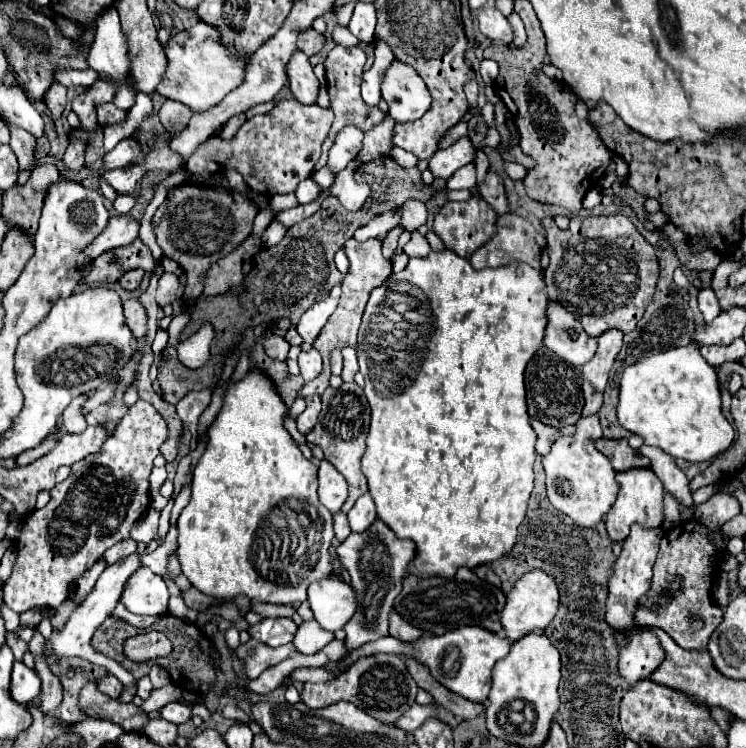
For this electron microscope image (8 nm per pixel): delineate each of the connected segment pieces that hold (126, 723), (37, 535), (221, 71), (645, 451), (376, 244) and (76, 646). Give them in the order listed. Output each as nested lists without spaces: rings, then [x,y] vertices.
[[[94,684],[84,686],[78,704],[86,710],[86,716],[110,720],[122,726],[126,732],[140,732],[148,724],[148,716],[134,704],[124,704],[114,698],[106,698]]]
[[[138,400],[118,422],[114,434],[102,444],[100,452],[76,462],[70,476],[50,490],[50,502],[22,520],[22,532],[16,542],[18,558],[10,578],[4,584],[4,604],[10,610],[22,614],[40,604],[48,608],[60,606],[62,600],[68,598],[72,582],[82,576],[98,558],[102,558],[110,546],[128,538],[134,522],[138,522],[148,510],[148,476],[154,466],[152,462],[158,456],[158,448],[166,438],[168,428],[162,416],[148,402]]]
[[[198,22],[196,26],[174,34],[162,46],[166,50],[168,68],[156,92],[168,100],[186,104],[194,112],[202,112],[216,106],[228,92],[232,92],[244,80],[246,58],[236,58],[234,52],[230,52],[220,42],[220,32],[204,22]]]
[[[646,444],[640,446],[638,452],[650,459],[652,470],[662,480],[664,490],[670,492],[672,496],[676,496],[682,506],[692,506],[692,492],[688,488],[688,480],[686,480],[684,472],[674,464],[674,458],[670,458],[660,448],[652,448]]]
[[[370,238],[366,242],[356,242],[356,240],[348,240],[344,250],[346,250],[346,256],[350,260],[350,270],[348,274],[344,276],[342,280],[342,296],[340,296],[340,302],[338,302],[338,308],[334,310],[332,318],[328,318],[326,326],[322,328],[322,332],[318,334],[318,338],[314,340],[314,348],[322,354],[324,358],[324,368],[322,372],[318,374],[318,378],[310,380],[304,384],[304,388],[300,390],[300,396],[312,396],[312,394],[322,394],[326,388],[328,388],[328,380],[330,380],[330,352],[334,348],[346,348],[346,346],[356,346],[356,336],[358,336],[358,328],[360,328],[360,320],[362,320],[362,314],[364,314],[364,306],[368,302],[368,296],[370,292],[376,288],[376,286],[382,286],[382,282],[392,274],[392,266],[390,262],[382,256],[382,240],[380,238]]]
[[[134,552],[134,554],[126,556],[126,558],[122,558],[118,564],[108,566],[108,568],[100,574],[100,578],[98,578],[96,584],[94,584],[94,590],[86,596],[86,600],[82,600],[82,602],[78,604],[78,608],[72,612],[72,616],[68,618],[68,622],[64,624],[64,628],[54,630],[52,636],[46,640],[46,644],[44,644],[44,656],[78,656],[78,658],[84,658],[84,660],[88,660],[88,662],[92,662],[92,664],[96,664],[96,666],[106,668],[106,670],[108,670],[110,674],[114,674],[126,688],[136,684],[136,678],[134,678],[126,668],[122,668],[116,660],[112,660],[112,658],[108,658],[108,656],[104,656],[104,654],[94,652],[94,648],[90,646],[90,638],[92,638],[92,634],[98,630],[98,626],[100,626],[100,624],[112,614],[112,610],[116,608],[116,604],[118,604],[118,600],[120,600],[120,596],[122,596],[124,584],[126,584],[128,578],[134,574],[134,570],[140,568],[140,560],[138,560],[138,558],[140,558],[140,554]]]

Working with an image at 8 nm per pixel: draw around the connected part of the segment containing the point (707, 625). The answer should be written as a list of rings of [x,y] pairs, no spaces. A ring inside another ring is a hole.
[[[688,520],[678,524],[676,528],[668,530],[660,542],[658,558],[654,564],[654,578],[652,588],[646,596],[640,598],[636,620],[642,626],[660,628],[664,630],[678,646],[686,650],[706,650],[710,634],[722,622],[722,608],[712,606],[710,594],[714,580],[718,576],[718,552],[706,540],[706,526],[698,520]],[[692,620],[702,620],[704,626],[700,630],[692,630]]]

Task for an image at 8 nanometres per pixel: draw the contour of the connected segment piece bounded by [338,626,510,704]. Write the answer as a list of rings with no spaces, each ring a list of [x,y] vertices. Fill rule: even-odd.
[[[466,626],[466,628],[458,628],[458,630],[450,630],[446,632],[444,636],[424,636],[420,638],[418,642],[414,644],[404,644],[392,636],[386,636],[386,638],[380,638],[376,642],[370,642],[358,650],[348,652],[348,656],[343,660],[343,663],[338,665],[340,672],[349,667],[351,663],[356,662],[360,657],[370,656],[375,653],[386,654],[402,654],[402,656],[414,656],[418,658],[422,664],[426,664],[432,672],[432,676],[442,684],[446,686],[450,692],[470,700],[470,702],[486,702],[488,698],[488,692],[490,692],[490,672],[492,672],[492,666],[504,658],[508,652],[510,652],[510,640],[506,638],[498,638],[496,634],[488,632],[488,630],[482,630],[478,626]],[[454,664],[458,664],[458,670],[454,674]]]

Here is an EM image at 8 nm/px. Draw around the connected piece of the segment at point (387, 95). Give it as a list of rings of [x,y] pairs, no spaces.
[[[394,60],[382,78],[382,98],[396,122],[422,118],[430,108],[430,92],[424,80],[412,66],[400,60]]]

